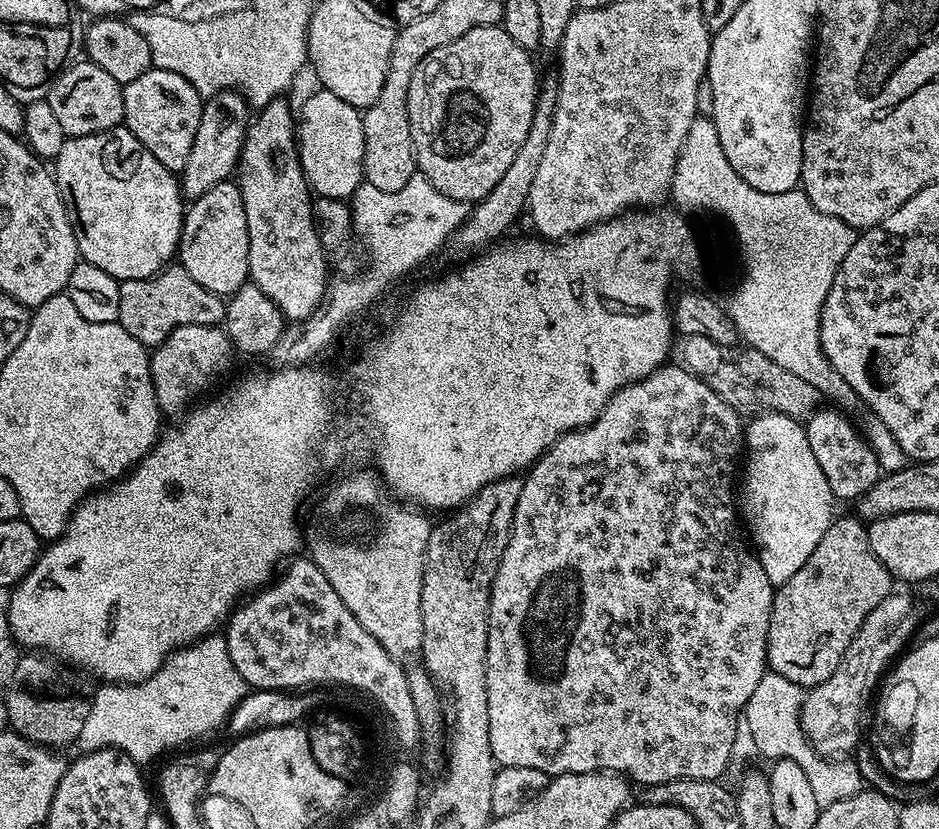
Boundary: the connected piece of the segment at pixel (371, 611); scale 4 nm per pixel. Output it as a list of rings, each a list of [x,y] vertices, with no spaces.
[[[375,471],[352,472],[349,476],[342,477],[337,484],[332,484],[325,490],[324,497],[316,504],[316,520],[309,522],[308,532],[306,528],[307,555],[318,566],[318,569],[326,574],[330,586],[334,586],[334,591],[338,593],[338,598],[342,598],[342,602],[346,602],[346,610],[350,610],[350,614],[354,614],[354,618],[358,618],[358,622],[362,622],[362,626],[366,626],[368,633],[383,646],[386,654],[390,654],[394,659],[401,662],[407,661],[407,656],[413,655],[415,657],[420,651],[420,643],[422,642],[422,610],[420,609],[422,606],[422,574],[424,573],[428,539],[432,533],[433,525],[433,521],[427,520],[423,514],[425,515],[419,507],[393,496],[388,491],[383,479]]]

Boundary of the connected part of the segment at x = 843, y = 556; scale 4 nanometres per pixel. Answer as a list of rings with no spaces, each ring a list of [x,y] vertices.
[[[852,514],[833,519],[822,534],[822,542],[814,546],[814,554],[806,558],[806,566],[790,582],[775,589],[768,631],[768,668],[805,690],[826,682],[838,670],[838,662],[842,662],[866,614],[893,595],[892,584],[893,576],[870,550],[865,521]]]

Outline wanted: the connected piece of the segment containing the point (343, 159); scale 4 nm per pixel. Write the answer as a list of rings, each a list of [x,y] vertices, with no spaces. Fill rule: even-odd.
[[[316,90],[316,93],[298,108],[298,147],[304,176],[308,179],[309,189],[317,197],[347,201],[354,194],[354,190],[358,190],[358,186],[365,183],[364,118],[361,109],[342,102],[342,98],[334,98],[334,94]]]

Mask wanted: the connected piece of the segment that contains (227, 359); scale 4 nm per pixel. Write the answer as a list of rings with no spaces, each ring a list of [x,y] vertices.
[[[215,324],[178,326],[178,330],[174,330],[160,345],[151,349],[150,355],[150,374],[161,413],[180,414],[217,387],[215,384],[227,374],[228,367],[232,364],[234,345],[223,327]]]

